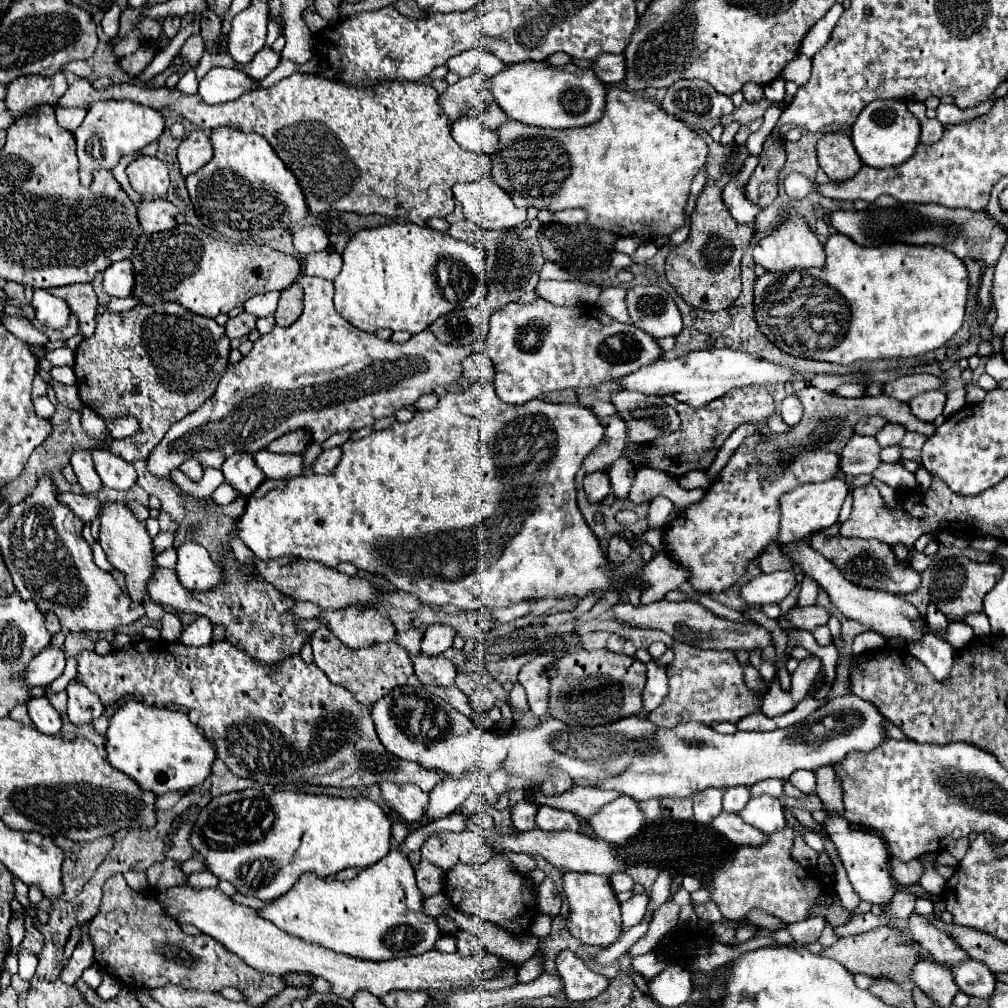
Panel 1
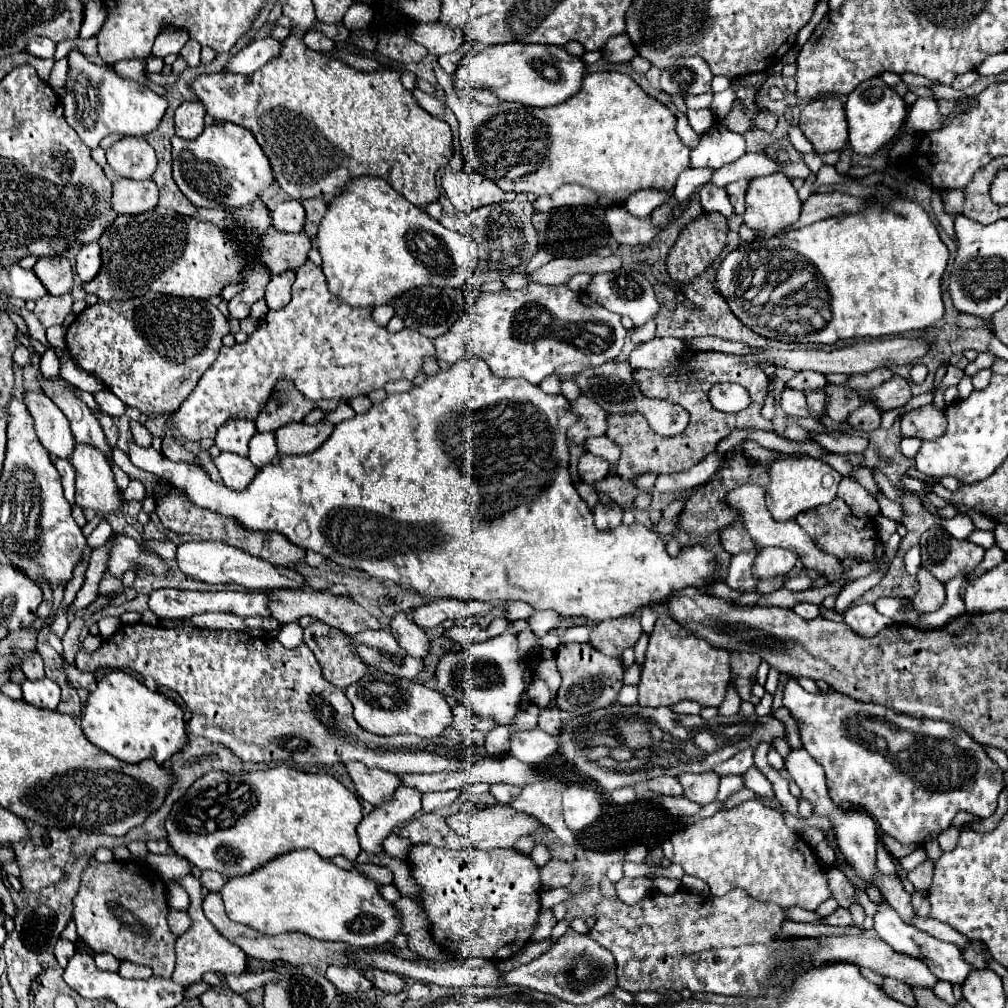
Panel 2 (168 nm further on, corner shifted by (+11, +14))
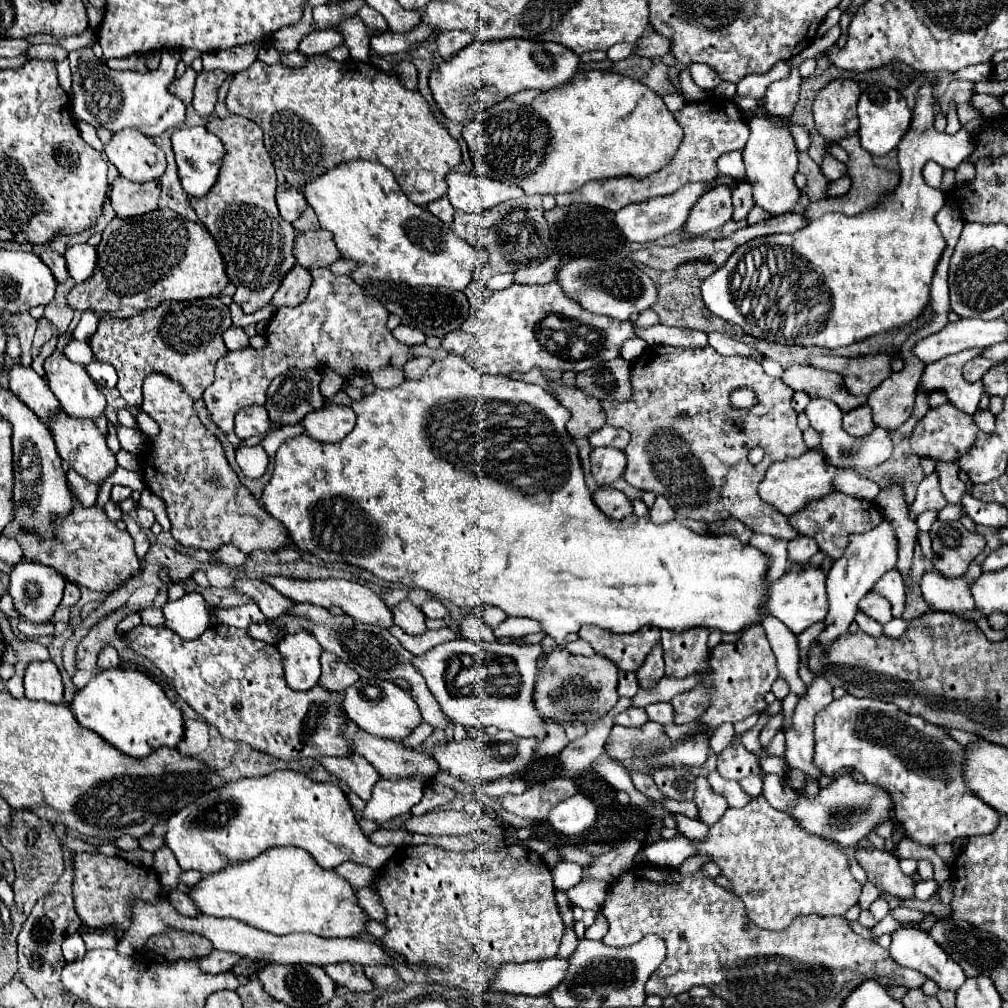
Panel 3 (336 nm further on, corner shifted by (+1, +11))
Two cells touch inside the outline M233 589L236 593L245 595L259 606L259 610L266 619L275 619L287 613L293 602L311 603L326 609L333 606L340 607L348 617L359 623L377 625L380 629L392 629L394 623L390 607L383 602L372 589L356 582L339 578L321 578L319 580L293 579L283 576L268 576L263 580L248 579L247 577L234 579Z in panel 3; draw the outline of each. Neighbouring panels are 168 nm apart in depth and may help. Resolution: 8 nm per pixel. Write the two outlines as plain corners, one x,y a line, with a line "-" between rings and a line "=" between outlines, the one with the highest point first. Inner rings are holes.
268,576
262,581
271,585
277,592
281,593
291,602
311,603
313,605
320,605
326,609
333,606
340,607
348,617
352,617
359,623
368,625
377,625
380,629
392,629
394,623
393,613
390,607
383,602
372,589
356,582
351,582
346,579
339,578
321,578
319,580
302,580
293,579
283,576
=
243,577
243,579
234,579
232,586
236,593
252,599
266,619
275,619
284,615
293,605
291,599
281,595
262,580

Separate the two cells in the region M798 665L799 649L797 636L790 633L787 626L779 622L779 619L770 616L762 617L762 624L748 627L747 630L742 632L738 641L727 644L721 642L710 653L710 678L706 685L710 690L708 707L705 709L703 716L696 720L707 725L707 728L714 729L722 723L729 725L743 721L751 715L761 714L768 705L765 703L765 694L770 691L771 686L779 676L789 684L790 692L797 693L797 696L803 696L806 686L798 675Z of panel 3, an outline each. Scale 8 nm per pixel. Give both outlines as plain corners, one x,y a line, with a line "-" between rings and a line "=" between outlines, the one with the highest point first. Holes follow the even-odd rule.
762,617
762,626
765,629
771,650
776,655
782,680
789,684
790,692
797,693
797,696
803,696
806,686
798,675
799,649
797,636
790,633
787,626
775,617
=
762,624
748,627
735,643
719,643
710,653
709,670
710,678
706,685
710,690
708,707
696,720
712,729
722,723
729,725
761,714
768,705
765,694
780,676
776,655

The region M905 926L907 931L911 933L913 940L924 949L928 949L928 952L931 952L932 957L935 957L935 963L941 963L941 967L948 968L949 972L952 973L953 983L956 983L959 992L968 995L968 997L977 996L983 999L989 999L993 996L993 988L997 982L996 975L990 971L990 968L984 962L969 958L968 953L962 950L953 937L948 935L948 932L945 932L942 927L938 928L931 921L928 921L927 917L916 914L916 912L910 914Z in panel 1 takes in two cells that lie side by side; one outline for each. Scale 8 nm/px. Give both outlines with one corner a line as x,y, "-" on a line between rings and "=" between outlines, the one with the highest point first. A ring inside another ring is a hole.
912,912
905,922
907,931
916,943
931,952
935,963
956,964
968,960
969,956
957,942
941,927
928,921
927,917
=
968,958
968,960
959,961
956,964
941,964
941,967
948,968
952,973
953,983
956,983
959,992
964,995
983,999
993,996
997,978
984,962

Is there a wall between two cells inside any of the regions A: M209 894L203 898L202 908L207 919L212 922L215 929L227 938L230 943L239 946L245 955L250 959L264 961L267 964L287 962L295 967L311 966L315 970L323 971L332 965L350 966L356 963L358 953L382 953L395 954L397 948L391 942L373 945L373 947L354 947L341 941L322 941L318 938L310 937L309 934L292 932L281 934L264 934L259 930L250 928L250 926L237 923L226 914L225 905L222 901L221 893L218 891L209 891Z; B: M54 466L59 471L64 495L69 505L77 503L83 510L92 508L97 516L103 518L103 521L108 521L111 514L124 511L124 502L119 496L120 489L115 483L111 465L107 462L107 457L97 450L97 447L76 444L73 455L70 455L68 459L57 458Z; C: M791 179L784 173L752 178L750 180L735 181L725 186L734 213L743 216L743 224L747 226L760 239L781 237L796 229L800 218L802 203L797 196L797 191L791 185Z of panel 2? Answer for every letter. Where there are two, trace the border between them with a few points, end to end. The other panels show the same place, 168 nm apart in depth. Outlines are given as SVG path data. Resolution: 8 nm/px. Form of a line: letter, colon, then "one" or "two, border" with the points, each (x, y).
A: one
B: two, border (68, 459), (75, 471), (74, 500), (76, 502)
C: two, border (750, 180), (744, 195), (745, 208), (742, 214)

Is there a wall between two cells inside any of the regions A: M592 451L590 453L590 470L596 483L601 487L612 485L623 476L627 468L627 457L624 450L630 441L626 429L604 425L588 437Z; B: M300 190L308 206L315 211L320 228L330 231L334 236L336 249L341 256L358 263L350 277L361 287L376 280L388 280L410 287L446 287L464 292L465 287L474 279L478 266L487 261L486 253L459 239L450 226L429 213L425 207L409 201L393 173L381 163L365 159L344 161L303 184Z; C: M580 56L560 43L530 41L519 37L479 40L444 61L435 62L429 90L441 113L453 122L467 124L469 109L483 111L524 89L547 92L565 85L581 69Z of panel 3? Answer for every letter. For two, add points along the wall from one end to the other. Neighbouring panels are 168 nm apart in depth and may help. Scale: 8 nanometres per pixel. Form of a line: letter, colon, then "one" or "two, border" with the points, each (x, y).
A: two, border (592, 448), (611, 446), (623, 450)
B: one
C: one

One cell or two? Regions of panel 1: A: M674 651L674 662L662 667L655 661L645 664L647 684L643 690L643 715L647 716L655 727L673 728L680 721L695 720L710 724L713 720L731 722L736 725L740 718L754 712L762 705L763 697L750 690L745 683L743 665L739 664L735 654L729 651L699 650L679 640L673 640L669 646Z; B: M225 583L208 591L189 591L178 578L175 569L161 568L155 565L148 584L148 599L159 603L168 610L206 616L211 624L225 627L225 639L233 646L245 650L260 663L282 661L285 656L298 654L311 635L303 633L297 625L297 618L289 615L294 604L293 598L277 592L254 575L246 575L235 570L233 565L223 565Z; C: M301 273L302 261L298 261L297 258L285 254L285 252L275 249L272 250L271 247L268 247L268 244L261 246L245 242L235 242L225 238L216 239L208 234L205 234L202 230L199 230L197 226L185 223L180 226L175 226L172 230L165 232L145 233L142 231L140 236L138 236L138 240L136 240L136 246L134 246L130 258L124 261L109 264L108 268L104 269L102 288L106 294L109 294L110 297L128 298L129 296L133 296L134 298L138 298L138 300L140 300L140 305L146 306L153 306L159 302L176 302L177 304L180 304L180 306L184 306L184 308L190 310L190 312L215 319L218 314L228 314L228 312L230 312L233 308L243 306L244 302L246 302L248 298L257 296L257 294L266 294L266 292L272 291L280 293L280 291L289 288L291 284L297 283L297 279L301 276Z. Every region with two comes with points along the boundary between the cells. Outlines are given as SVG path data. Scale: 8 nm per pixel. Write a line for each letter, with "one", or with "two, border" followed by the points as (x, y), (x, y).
A: two, border (665, 666), (667, 692), (661, 702), (646, 715)
B: one
C: two, border (129, 259), (134, 280), (132, 282), (131, 295)

